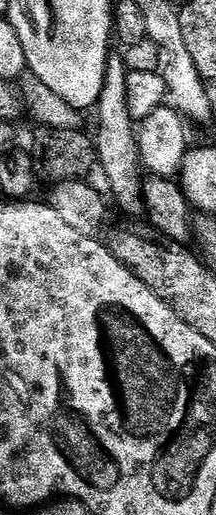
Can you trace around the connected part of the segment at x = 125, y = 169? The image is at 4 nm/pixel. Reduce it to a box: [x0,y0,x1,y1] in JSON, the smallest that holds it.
[94,54,145,216]

